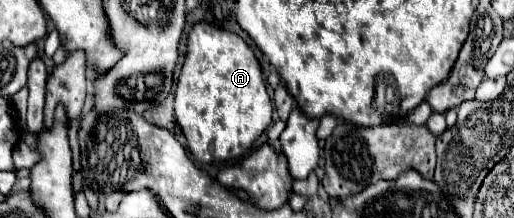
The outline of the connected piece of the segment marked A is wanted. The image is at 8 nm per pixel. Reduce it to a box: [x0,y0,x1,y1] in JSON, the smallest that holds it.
[175,23,273,163]

